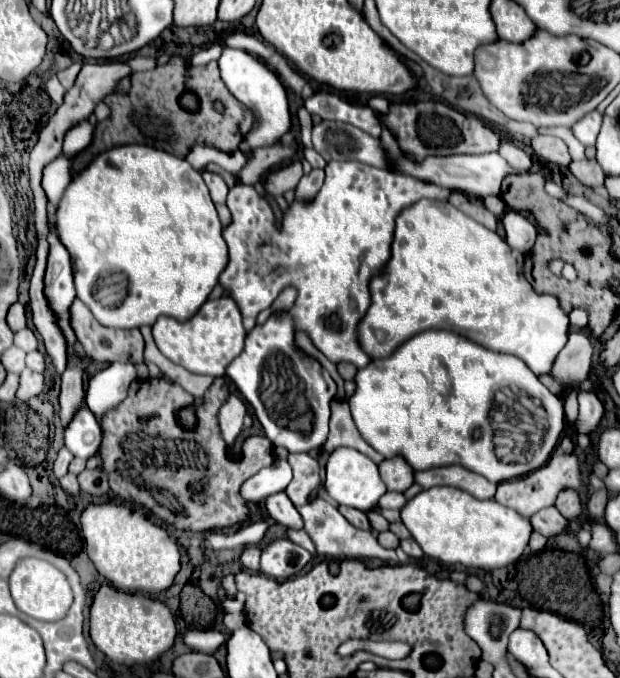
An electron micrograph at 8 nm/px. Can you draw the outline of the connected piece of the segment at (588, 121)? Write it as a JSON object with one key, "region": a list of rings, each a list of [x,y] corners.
{"region":[[[591,111],[589,115],[585,115],[583,119],[579,119],[571,131],[573,135],[585,145],[585,147],[593,147],[595,141],[597,141],[597,135],[599,135],[599,127],[601,127],[601,113],[597,111]]]}

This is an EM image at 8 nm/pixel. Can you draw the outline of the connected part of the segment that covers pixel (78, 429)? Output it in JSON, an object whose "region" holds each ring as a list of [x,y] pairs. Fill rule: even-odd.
{"region":[[[81,405],[65,427],[65,445],[75,457],[89,459],[97,453],[101,443],[101,427],[87,405]]]}

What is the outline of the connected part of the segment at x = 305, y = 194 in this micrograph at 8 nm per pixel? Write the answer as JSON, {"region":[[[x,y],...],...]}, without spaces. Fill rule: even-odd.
{"region":[[[313,169],[309,175],[303,175],[301,181],[299,181],[299,185],[297,185],[295,199],[299,199],[299,201],[309,201],[309,199],[313,199],[315,193],[321,189],[323,179],[325,179],[323,169]]]}

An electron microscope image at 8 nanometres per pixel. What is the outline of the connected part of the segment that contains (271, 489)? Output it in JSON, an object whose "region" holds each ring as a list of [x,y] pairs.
{"region":[[[277,459],[273,465],[257,471],[257,475],[249,477],[241,485],[241,497],[249,503],[259,503],[273,493],[285,491],[289,481],[291,481],[291,467],[287,459]]]}

